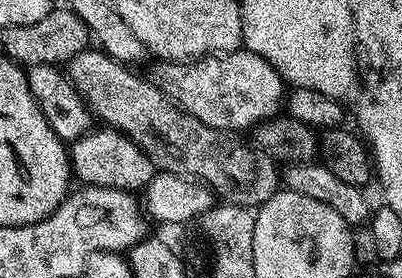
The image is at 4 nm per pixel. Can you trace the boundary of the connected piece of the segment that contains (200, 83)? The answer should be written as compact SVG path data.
M238 49L220 57L202 57L192 61L157 61L148 78L167 98L191 117L220 131L245 133L282 110L287 84L263 57Z

